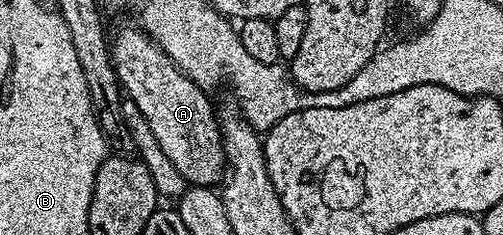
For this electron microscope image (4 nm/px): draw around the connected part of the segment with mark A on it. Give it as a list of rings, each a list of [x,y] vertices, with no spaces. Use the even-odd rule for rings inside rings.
[[[122,26],[113,31],[112,41],[109,43],[110,58],[114,62],[114,71],[118,77],[118,84],[122,87],[125,97],[130,98],[144,112],[144,120],[148,120],[148,128],[152,128],[160,148],[176,164],[180,176],[186,178],[190,186],[217,187],[223,181],[226,170],[226,153],[222,147],[222,131],[219,119],[214,119],[214,106],[203,87],[196,85],[179,66],[162,51],[157,42],[150,39],[145,30],[134,26]]]

